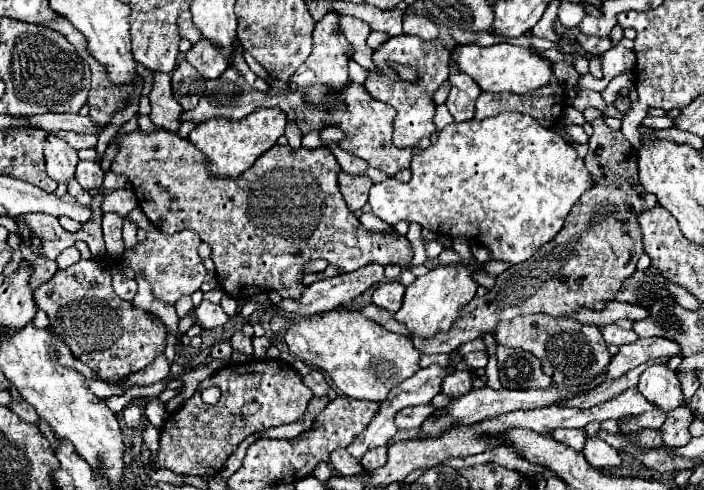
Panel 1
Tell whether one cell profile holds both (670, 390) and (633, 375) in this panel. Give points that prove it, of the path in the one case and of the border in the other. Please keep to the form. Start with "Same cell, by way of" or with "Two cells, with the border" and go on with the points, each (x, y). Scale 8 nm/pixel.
Two cells, with the border (637, 387), (640, 376), (650, 366), (666, 364)

